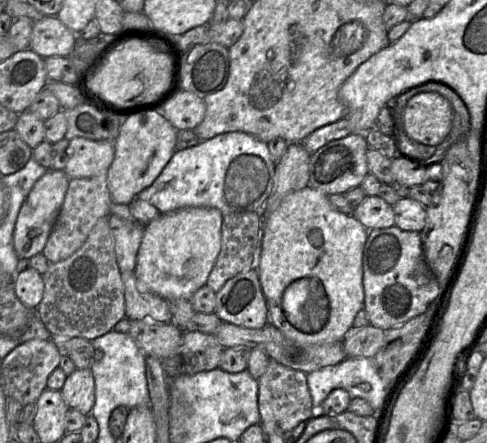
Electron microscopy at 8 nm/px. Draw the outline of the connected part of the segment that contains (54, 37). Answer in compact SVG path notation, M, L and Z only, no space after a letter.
M44 16L33 23L30 49L43 59L69 57L75 41L76 34L57 16Z

